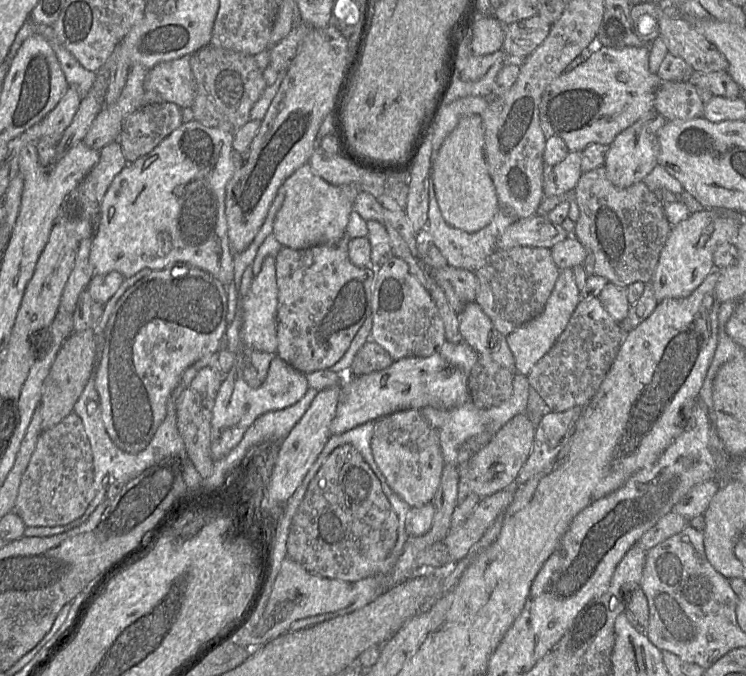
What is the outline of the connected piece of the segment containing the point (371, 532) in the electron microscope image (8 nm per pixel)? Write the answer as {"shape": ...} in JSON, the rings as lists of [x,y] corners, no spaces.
{"shape":[[[350,444],[335,448],[324,461],[314,478],[310,481],[306,493],[294,514],[287,537],[287,555],[302,565],[307,571],[330,579],[338,579],[354,583],[377,573],[388,573],[397,561],[395,557],[395,543],[398,537],[398,517],[389,500],[382,491],[381,483],[369,464],[359,451]]]}

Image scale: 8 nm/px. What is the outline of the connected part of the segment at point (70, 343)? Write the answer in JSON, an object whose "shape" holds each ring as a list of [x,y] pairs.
{"shape":[[[94,329],[73,332],[62,344],[44,382],[40,410],[42,431],[60,423],[73,412],[74,405],[83,392],[92,372],[96,356],[96,335]]]}

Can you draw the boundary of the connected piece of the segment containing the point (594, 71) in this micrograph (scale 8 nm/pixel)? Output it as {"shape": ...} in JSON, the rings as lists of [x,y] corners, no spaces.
{"shape":[[[650,46],[642,47],[599,47],[598,50],[594,51],[590,57],[583,63],[576,66],[573,70],[568,73],[562,73],[560,76],[555,78],[544,90],[541,102],[539,106],[539,117],[540,125],[544,133],[545,138],[559,137],[566,144],[570,152],[577,152],[584,150],[590,144],[602,144],[610,145],[615,137],[622,131],[632,126],[638,119],[640,119],[646,112],[654,108],[654,100],[656,92],[663,82],[656,73],[652,73],[649,70],[649,53]]]}

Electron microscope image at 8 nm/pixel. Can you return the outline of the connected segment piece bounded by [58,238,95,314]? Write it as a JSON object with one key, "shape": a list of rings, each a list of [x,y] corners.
{"shape":[[[91,238],[82,239],[78,244],[74,266],[63,290],[58,312],[73,314],[79,295],[87,289],[95,275],[90,262],[91,244]]]}

